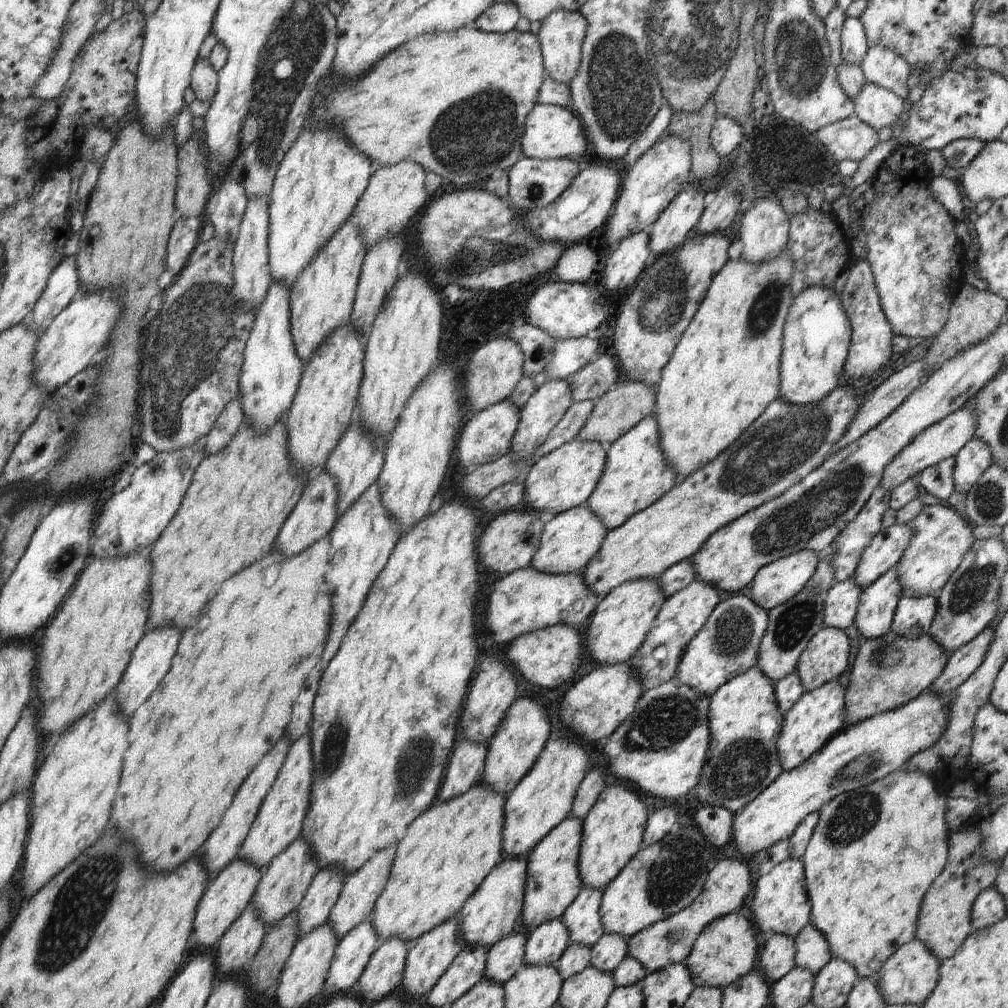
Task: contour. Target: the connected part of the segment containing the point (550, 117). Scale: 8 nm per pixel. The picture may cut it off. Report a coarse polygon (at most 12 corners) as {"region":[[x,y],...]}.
{"region":[[536,104],[523,126],[531,159],[589,154],[580,118],[566,107]]}

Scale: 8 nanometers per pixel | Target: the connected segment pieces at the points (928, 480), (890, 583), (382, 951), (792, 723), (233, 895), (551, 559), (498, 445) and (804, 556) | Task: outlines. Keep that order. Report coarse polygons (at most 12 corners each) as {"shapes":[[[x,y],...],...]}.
{"shapes":[[[955,458],[925,468],[922,492],[947,502],[954,492]],[[895,568],[863,588],[854,619],[877,639],[890,631],[902,587]],[[389,938],[356,982],[370,1004],[401,988],[414,941]],[[833,679],[805,692],[775,742],[791,771],[842,730],[845,688]],[[234,860],[206,883],[197,948],[212,948],[252,902],[261,872]],[[587,502],[544,525],[531,566],[582,572],[607,532]],[[506,400],[468,415],[457,438],[468,468],[508,455],[519,410]],[[804,549],[763,566],[749,597],[766,610],[812,578],[820,556]]]}

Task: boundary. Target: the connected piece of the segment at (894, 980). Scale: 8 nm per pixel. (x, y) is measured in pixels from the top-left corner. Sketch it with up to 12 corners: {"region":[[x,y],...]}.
{"region":[[918,940],[883,962],[874,982],[887,1005],[921,1006],[940,960]]}

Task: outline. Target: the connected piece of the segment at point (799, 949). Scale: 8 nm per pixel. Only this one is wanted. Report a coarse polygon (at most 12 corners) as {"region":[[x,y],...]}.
{"region":[[806,925],[794,939],[796,967],[816,975],[833,959],[823,934]]}

